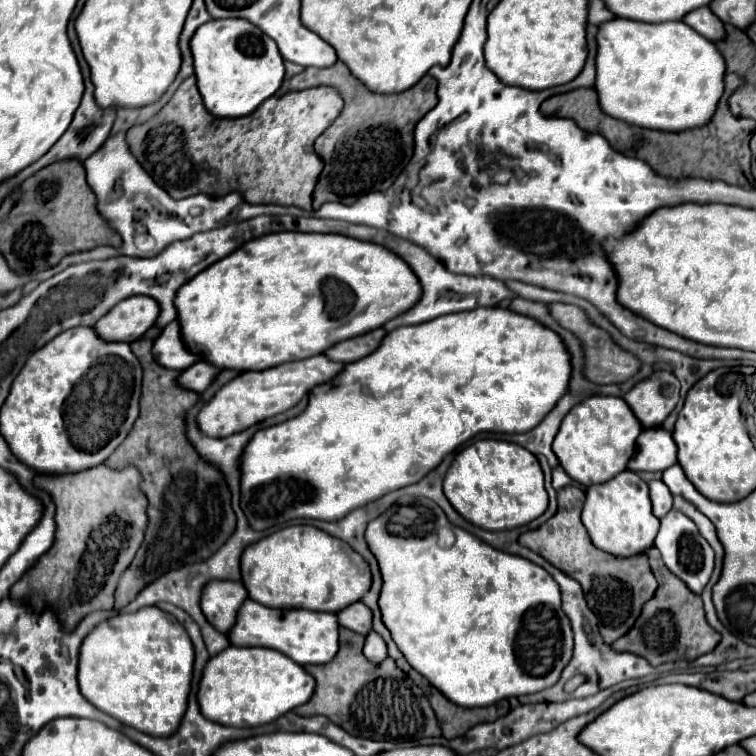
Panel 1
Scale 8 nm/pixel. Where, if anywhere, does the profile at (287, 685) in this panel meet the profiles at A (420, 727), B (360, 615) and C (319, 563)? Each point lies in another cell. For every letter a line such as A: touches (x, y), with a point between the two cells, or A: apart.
A: touches (314, 688)
B: apart
C: apart

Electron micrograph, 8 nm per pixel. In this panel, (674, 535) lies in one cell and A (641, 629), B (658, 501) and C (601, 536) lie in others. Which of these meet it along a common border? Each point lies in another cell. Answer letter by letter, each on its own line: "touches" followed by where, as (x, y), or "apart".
A: touches (674, 573)
B: touches (666, 512)
C: touches (657, 531)

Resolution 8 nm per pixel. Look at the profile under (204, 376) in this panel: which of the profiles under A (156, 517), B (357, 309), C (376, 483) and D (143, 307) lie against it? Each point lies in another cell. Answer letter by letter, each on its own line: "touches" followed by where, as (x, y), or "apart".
A: touches (183, 387)
B: touches (210, 363)
C: apart
D: apart

